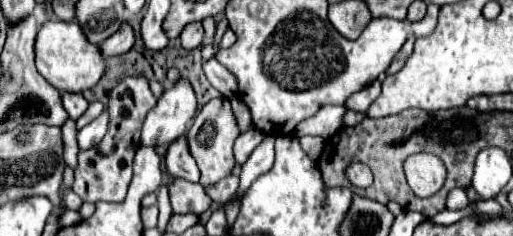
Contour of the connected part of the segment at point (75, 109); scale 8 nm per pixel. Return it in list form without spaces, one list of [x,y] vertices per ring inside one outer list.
[[[65,93],[65,95],[63,95],[63,107],[65,107],[65,111],[69,113],[71,119],[81,117],[81,115],[85,113],[87,105],[89,105],[89,103],[85,101],[85,97],[83,97],[81,93]]]

